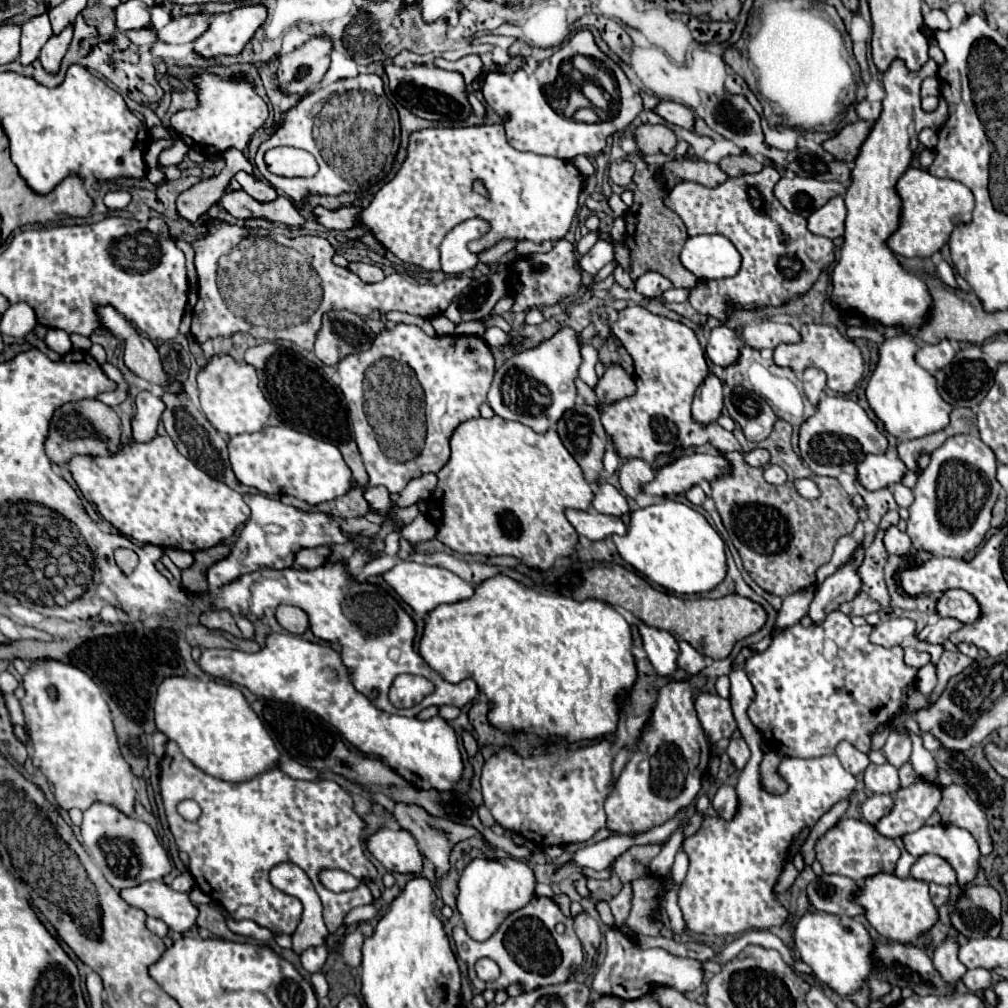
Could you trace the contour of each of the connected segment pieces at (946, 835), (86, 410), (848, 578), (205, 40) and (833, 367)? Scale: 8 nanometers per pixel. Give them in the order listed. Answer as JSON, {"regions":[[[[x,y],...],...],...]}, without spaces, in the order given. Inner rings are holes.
{"regions":[[[[935,825],[935,827],[921,827],[913,833],[907,833],[903,837],[903,843],[905,843],[905,849],[913,855],[913,857],[921,857],[925,853],[933,853],[933,855],[939,855],[943,857],[957,873],[957,883],[961,889],[969,887],[979,871],[979,847],[977,847],[977,841],[973,839],[973,835],[965,829],[959,829],[959,827],[953,827],[953,825]]],[[[81,399],[59,407],[49,423],[49,435],[45,439],[45,453],[53,463],[67,463],[73,455],[111,455],[121,443],[117,413],[101,401]]],[[[857,545],[857,549],[849,555],[849,561],[841,563],[841,567],[823,581],[807,613],[813,619],[813,623],[821,623],[831,611],[839,609],[841,603],[851,601],[859,593],[861,577],[857,575],[857,569],[863,563],[863,555],[865,549]]],[[[263,5],[237,7],[231,13],[221,13],[209,25],[209,29],[193,43],[193,51],[205,59],[217,59],[219,55],[239,55],[253,33],[267,17]]],[[[817,323],[801,325],[801,337],[803,337],[801,343],[795,343],[795,345],[783,343],[775,349],[775,357],[773,357],[775,365],[789,367],[795,373],[803,373],[807,367],[817,367],[827,373],[827,387],[833,393],[839,393],[839,395],[851,393],[863,377],[863,357],[859,347],[851,339],[843,337],[839,329],[833,325],[817,325]]]]}

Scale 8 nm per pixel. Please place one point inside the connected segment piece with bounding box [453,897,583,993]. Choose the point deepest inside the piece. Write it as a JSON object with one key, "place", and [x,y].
{"place":[529,952]}

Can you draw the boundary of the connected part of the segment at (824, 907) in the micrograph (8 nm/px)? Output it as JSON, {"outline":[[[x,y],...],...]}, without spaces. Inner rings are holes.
{"outline":[[[821,875],[807,887],[809,901],[815,909],[847,917],[857,917],[865,913],[859,903],[849,901],[849,895],[853,897],[859,891],[859,885],[843,875]]]}

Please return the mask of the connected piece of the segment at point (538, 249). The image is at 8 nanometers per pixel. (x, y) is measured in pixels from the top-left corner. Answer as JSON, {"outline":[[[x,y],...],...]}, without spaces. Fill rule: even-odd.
{"outline":[[[517,241],[515,245],[515,253],[517,257],[529,257],[533,253],[547,253],[553,248],[551,241],[546,241],[543,245],[535,245],[531,241]]]}

